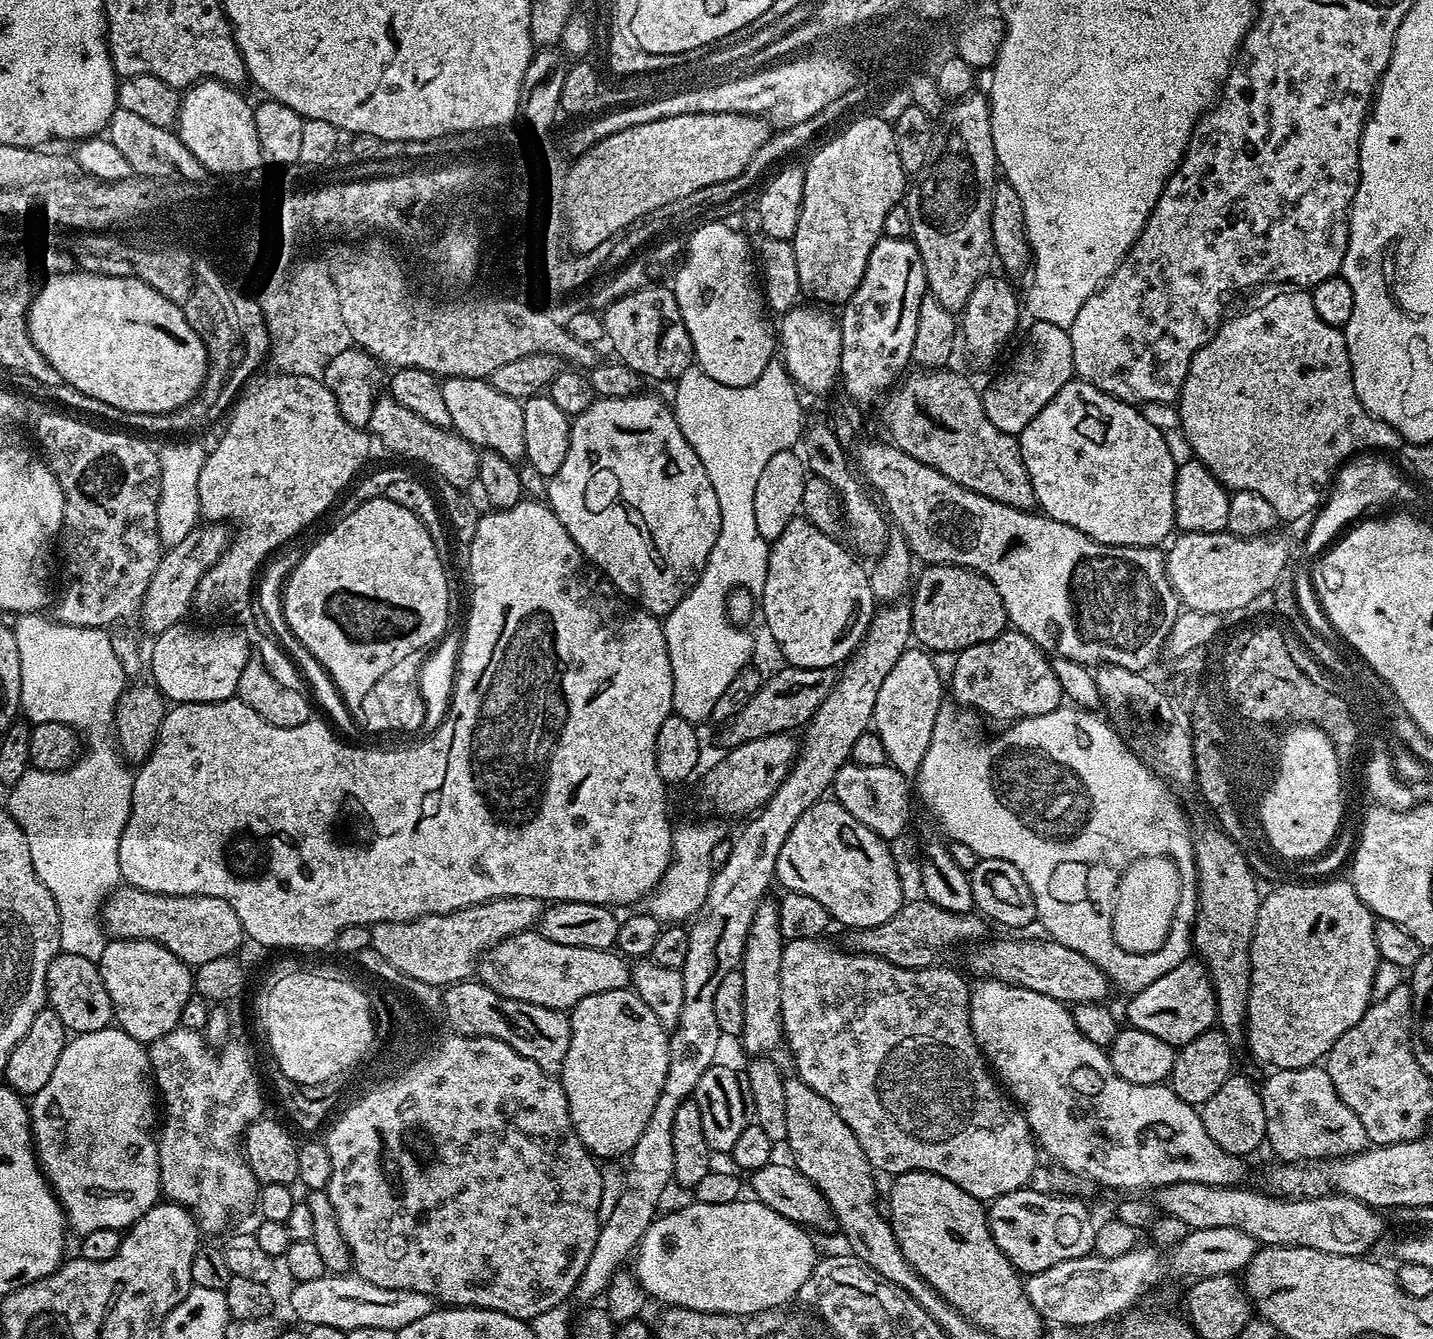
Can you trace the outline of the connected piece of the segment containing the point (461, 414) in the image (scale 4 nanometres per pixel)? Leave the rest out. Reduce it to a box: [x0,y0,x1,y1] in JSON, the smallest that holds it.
[441,376,526,462]

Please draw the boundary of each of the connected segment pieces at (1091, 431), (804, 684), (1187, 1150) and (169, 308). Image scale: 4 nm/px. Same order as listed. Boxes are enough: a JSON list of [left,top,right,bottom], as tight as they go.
[[1018,378,1178,548],[719,666,838,750],[969,979,1245,1190],[28,270,208,416]]

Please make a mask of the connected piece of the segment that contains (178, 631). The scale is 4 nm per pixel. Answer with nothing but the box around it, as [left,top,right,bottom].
[148,622,252,704]

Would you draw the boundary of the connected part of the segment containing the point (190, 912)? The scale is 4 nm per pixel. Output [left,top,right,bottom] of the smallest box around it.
[102,886,246,966]

